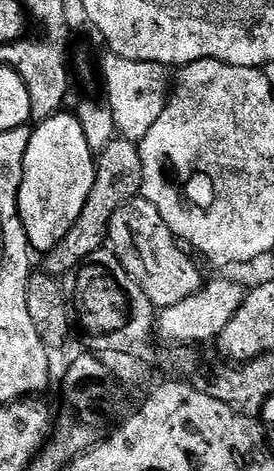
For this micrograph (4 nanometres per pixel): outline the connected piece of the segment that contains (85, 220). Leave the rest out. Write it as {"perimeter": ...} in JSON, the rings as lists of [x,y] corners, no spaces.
{"perimeter":[[[122,137],[112,139],[111,144],[98,152],[95,164],[95,184],[81,217],[69,229],[69,233],[52,249],[46,252],[46,274],[56,277],[70,276],[78,272],[79,268],[97,252],[104,250],[111,234],[111,222],[113,213],[121,209],[142,192],[143,178],[141,177],[141,153],[138,146],[132,140]]]}

